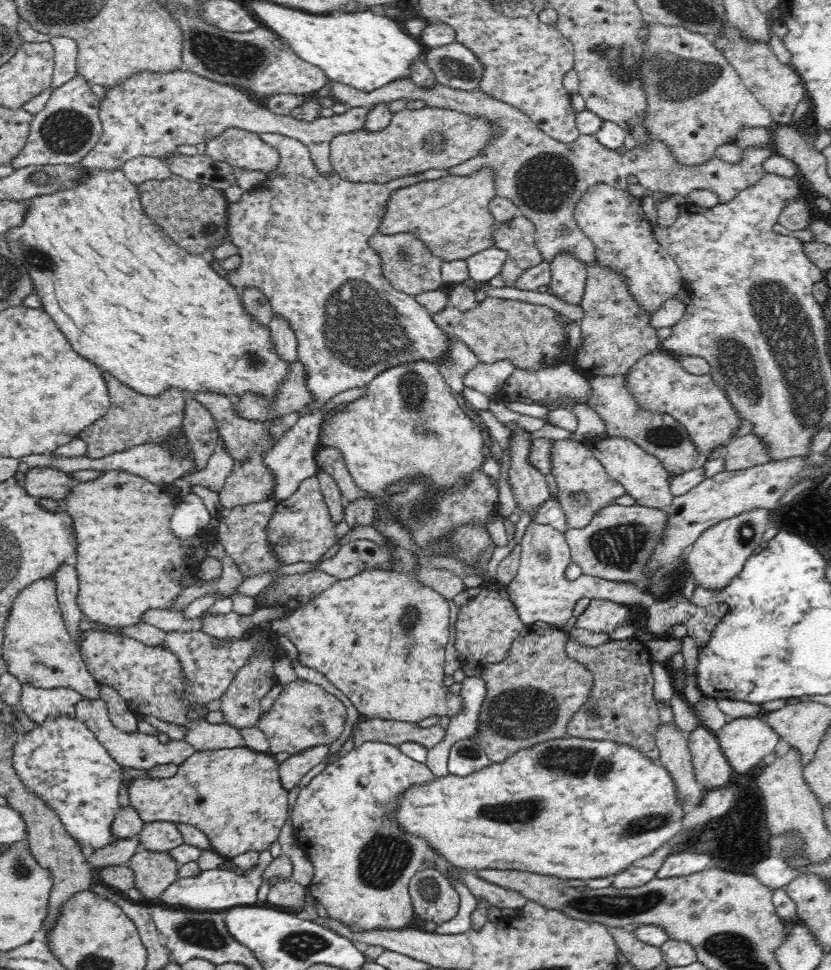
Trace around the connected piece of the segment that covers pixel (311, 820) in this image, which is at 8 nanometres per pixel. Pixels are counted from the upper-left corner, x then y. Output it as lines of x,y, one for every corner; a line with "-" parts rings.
366,741
354,747
338,759
333,760
324,770
316,774
305,787
293,794
291,799
291,823
301,846
314,865
314,878
309,886
312,897
328,910
330,919
350,928
350,932
370,933
406,929
414,920
415,910
409,893
409,882
421,870
431,851
420,838
404,834
384,820
398,794
410,785
425,783
434,778
434,772
426,762
411,759
398,745
382,741

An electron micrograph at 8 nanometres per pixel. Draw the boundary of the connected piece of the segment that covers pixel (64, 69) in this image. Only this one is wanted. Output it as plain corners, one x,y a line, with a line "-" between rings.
66,36
51,37
49,43
55,50
55,65
51,88
58,89
78,76
77,68
75,67
77,43

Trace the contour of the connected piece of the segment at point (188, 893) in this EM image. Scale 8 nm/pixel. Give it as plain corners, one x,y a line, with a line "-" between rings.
269,849
259,853
256,864
248,870
248,873
236,874
230,869
209,869
201,870
194,876
176,879
168,888
159,896
162,904
169,906
184,907
194,909
195,911
224,911
226,909
255,905
258,900
258,892
264,884
264,872
270,866
273,856

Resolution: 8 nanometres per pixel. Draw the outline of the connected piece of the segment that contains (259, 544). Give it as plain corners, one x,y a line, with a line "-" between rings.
273,498
254,504
242,504
242,506
224,508
218,516
221,525
219,526
219,533
216,534
216,539
224,544
226,553
241,567
246,576
270,572
270,570
276,570
282,566
278,563
278,558
274,557
273,552
269,549
266,532
269,518
277,504
278,502

